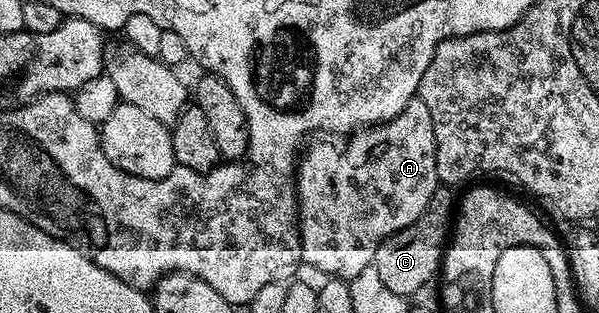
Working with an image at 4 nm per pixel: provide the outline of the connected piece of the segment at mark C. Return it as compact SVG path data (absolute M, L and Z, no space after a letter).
M438 185L437 191L427 200L427 208L407 228L395 232L379 248L373 257L373 267L375 272L379 272L379 280L383 280L386 288L391 288L391 292L414 296L433 277L438 277L442 269L447 243L451 237L451 227L455 222L455 198L454 191L448 186Z

